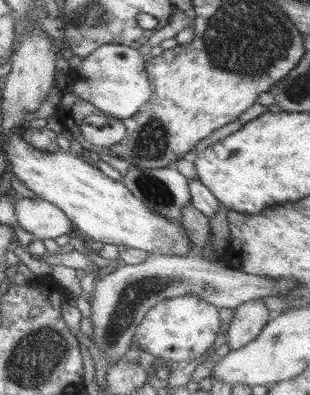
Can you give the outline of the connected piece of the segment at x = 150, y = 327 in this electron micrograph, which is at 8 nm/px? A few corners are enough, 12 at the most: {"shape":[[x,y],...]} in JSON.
{"shape":[[197,296],[157,302],[135,326],[141,350],[202,361],[221,329]]}

